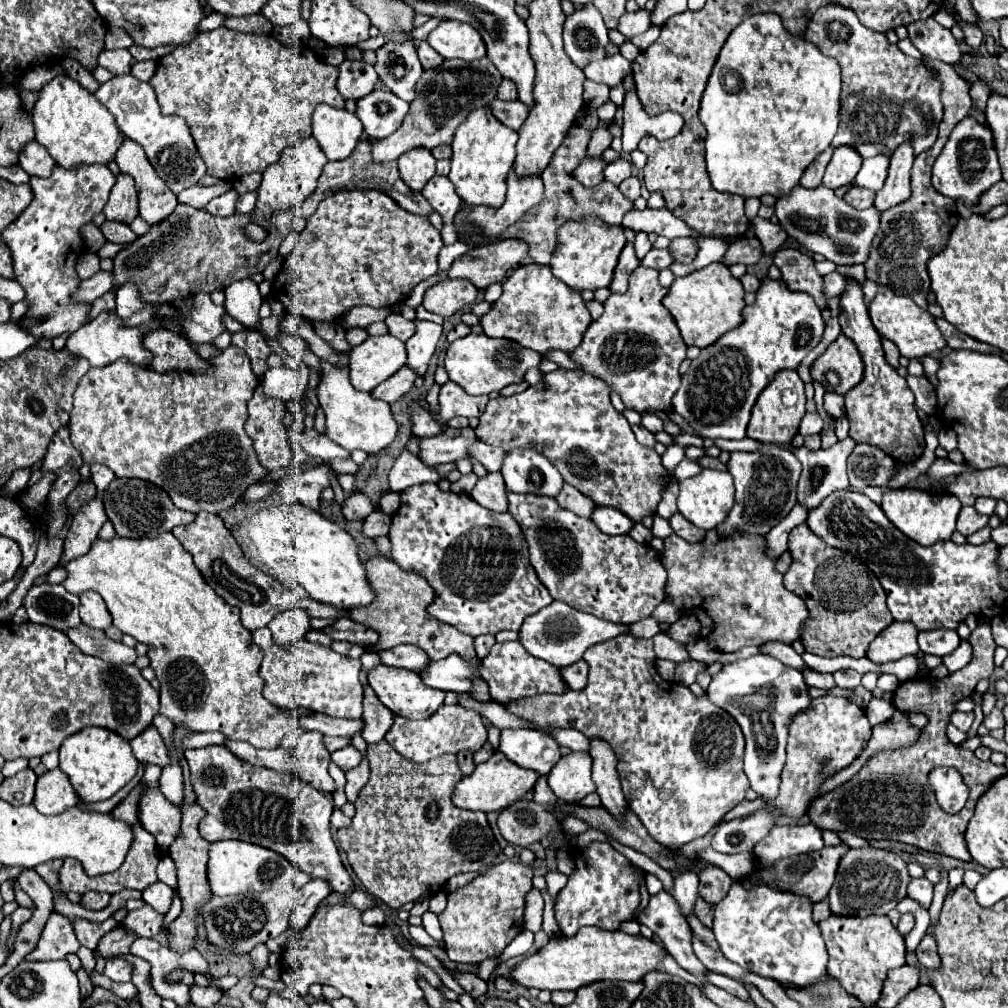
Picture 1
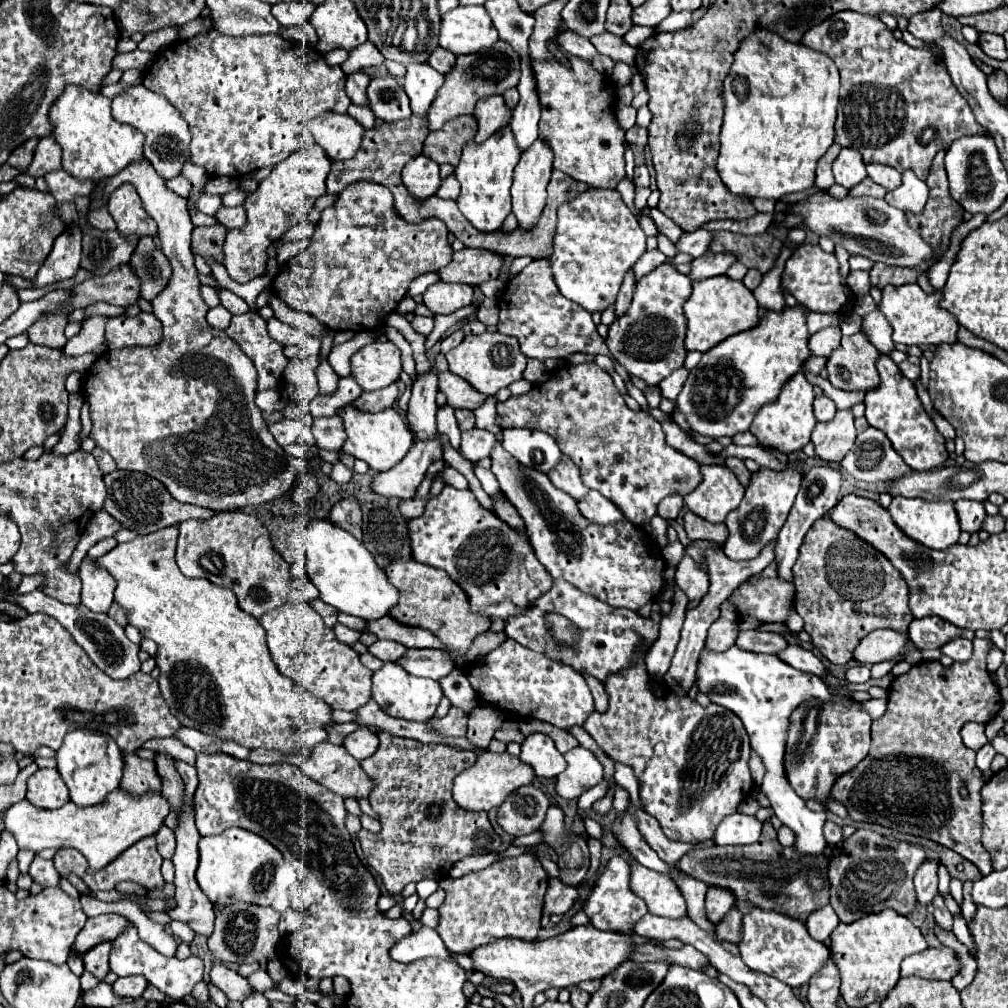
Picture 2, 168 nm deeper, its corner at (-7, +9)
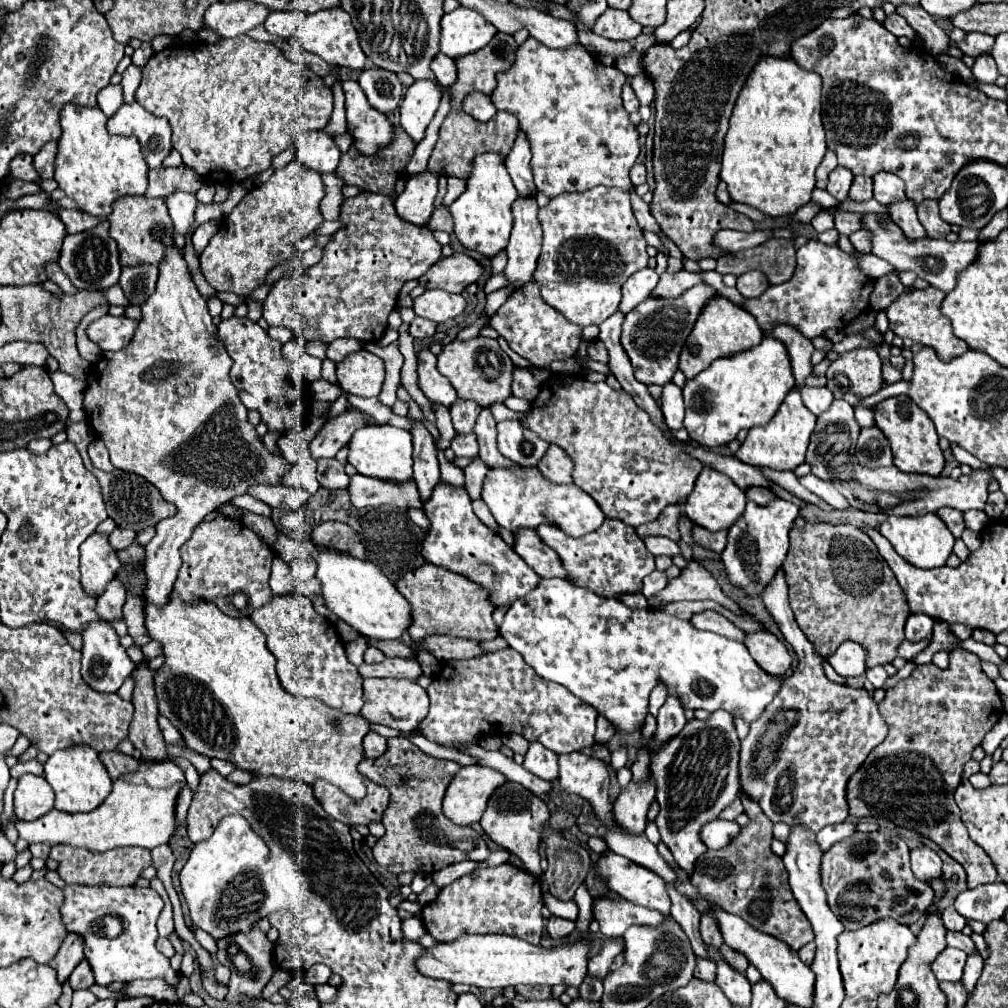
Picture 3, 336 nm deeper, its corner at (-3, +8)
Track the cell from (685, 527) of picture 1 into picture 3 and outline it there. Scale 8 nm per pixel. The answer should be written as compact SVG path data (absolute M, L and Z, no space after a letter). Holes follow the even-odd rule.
M693 523L692 537L703 547L707 549L713 549L717 553L721 553L725 549L725 543L727 543L727 531L703 531L703 527Z

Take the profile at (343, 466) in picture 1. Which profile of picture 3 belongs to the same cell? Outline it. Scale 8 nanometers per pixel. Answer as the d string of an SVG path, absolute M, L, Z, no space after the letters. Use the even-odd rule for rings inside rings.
M306 450L300 454L297 462L291 467L291 473L287 473L281 483L289 487L301 487L314 495L320 487L316 468L317 462L312 458L310 451Z

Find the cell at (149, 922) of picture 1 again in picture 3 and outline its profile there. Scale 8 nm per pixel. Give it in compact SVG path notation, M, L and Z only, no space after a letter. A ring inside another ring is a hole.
M67 935L59 953L55 955L55 959L49 963L55 971L57 971L57 977L59 981L63 983L71 971L79 965L79 961L83 959L83 939L79 939L79 935Z

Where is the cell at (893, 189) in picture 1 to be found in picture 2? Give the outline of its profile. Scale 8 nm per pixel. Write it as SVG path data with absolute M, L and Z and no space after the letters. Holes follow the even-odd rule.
M903 172L903 184L899 186L899 190L887 192L885 202L903 210L903 212L921 214L921 210L927 202L927 196L929 196L927 184L919 178L915 178L915 174Z

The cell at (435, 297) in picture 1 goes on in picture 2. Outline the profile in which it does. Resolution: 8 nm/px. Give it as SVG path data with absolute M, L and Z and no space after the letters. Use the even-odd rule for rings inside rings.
M437 282L423 294L423 304L433 314L453 314L455 310L469 306L473 300L473 288L463 284Z

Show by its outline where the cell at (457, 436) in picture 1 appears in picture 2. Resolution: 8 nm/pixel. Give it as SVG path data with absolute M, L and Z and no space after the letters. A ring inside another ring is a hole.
M435 438L435 442L415 442L403 462L387 472L379 472L373 478L371 490L383 498L411 500L415 498L417 488L427 474L427 468L441 456L443 452L439 438Z

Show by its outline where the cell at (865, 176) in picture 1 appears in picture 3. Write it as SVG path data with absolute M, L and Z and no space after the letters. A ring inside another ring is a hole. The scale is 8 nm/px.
M879 173L873 177L873 181L875 181L873 197L879 203L887 205L887 203L893 203L897 199L905 199L905 185L895 173Z

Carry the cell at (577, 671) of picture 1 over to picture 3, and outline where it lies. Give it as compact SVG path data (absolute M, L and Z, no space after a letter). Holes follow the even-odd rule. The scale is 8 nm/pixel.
M599 715L599 717L597 717L595 741L597 741L597 743L607 743L613 733L615 733L615 727L611 727L611 723L607 723L607 719L603 719L603 715Z

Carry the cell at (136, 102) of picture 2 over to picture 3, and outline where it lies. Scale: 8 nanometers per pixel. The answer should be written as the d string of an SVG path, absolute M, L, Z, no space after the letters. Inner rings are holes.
M137 101L123 103L109 119L107 131L111 135L135 135L141 143L149 169L161 167L163 159L171 153L171 127L167 119L151 115Z

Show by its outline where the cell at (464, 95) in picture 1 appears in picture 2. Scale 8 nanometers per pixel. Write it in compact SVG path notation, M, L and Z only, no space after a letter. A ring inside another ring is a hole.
M497 40L495 46L487 50L479 50L475 54L457 56L455 66L451 68L451 74L445 74L445 84L439 90L435 102L431 104L431 114L427 114L429 130L439 130L447 120L473 114L475 104L491 94L503 94L509 88L515 88L521 78L521 54L515 52L507 42Z

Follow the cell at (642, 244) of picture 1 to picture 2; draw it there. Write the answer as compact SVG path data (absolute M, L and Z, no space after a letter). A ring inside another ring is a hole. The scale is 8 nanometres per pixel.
M651 250L645 252L643 258L639 258L639 262L633 266L633 274L635 274L635 282L639 282L645 274L653 272L657 266L661 266L663 262L667 262L667 256L661 254L661 250Z

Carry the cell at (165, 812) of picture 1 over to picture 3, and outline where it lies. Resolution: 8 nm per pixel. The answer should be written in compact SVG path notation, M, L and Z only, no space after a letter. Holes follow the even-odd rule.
M109 751L109 753L99 753L99 759L103 761L103 765L109 771L109 777L115 781L121 775L127 775L131 771L137 771L139 761L135 757L123 755L121 751Z

